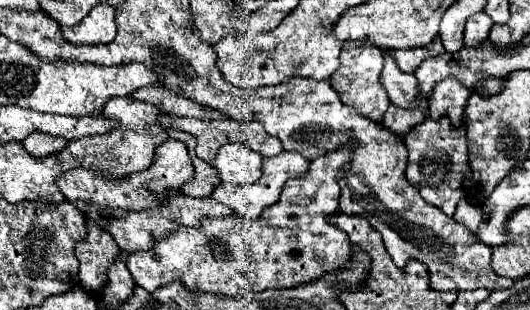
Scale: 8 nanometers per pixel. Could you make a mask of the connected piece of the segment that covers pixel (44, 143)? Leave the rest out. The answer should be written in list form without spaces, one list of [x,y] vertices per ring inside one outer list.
[[[31,134],[23,140],[23,148],[35,156],[35,158],[45,158],[61,152],[65,148],[67,140],[63,138],[51,138],[49,134]]]

